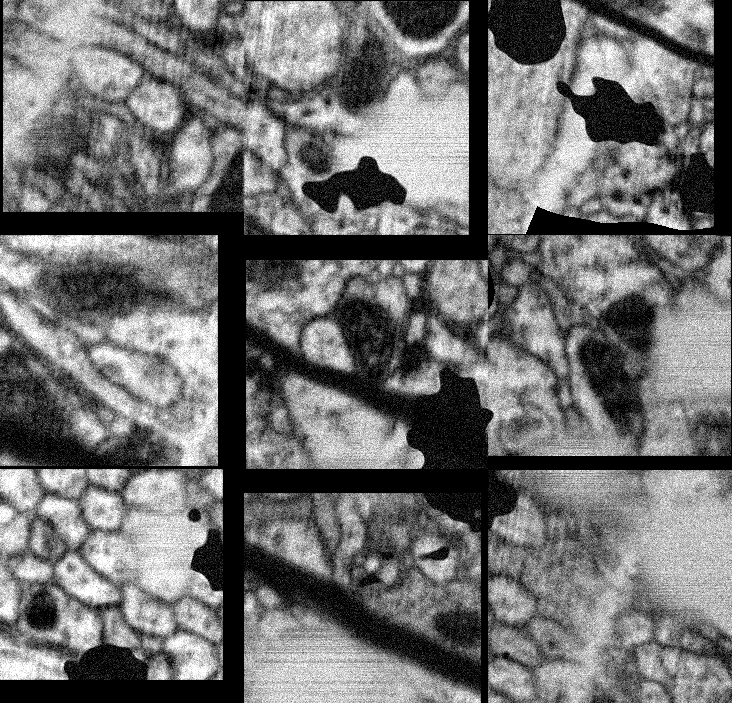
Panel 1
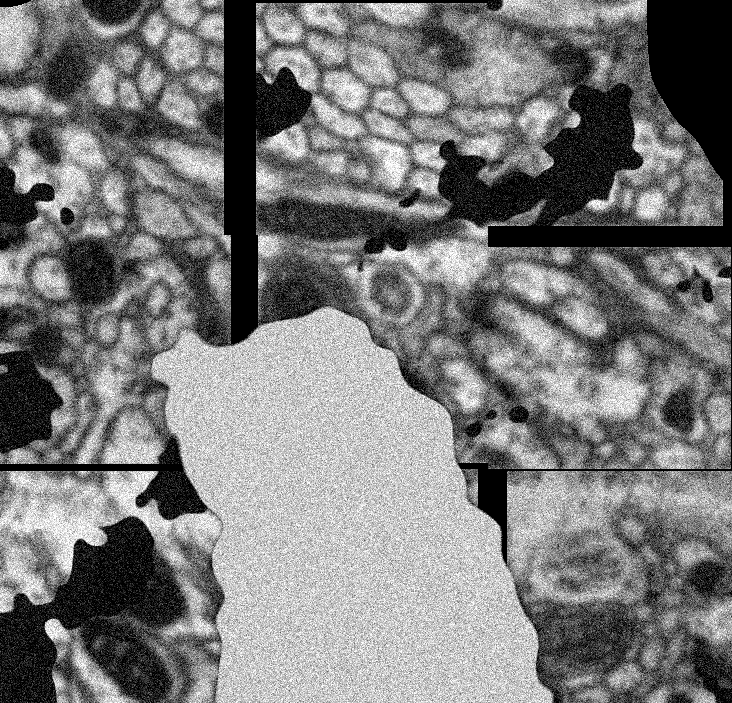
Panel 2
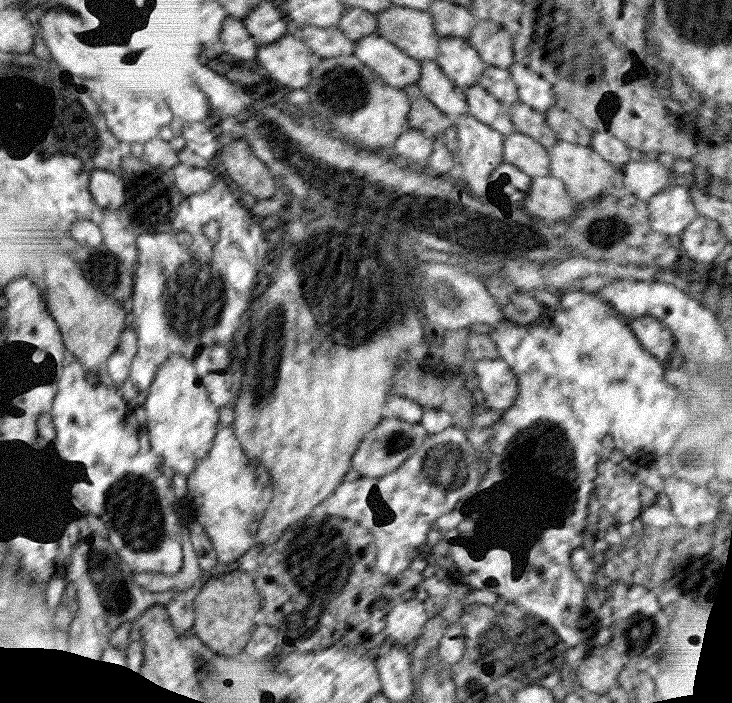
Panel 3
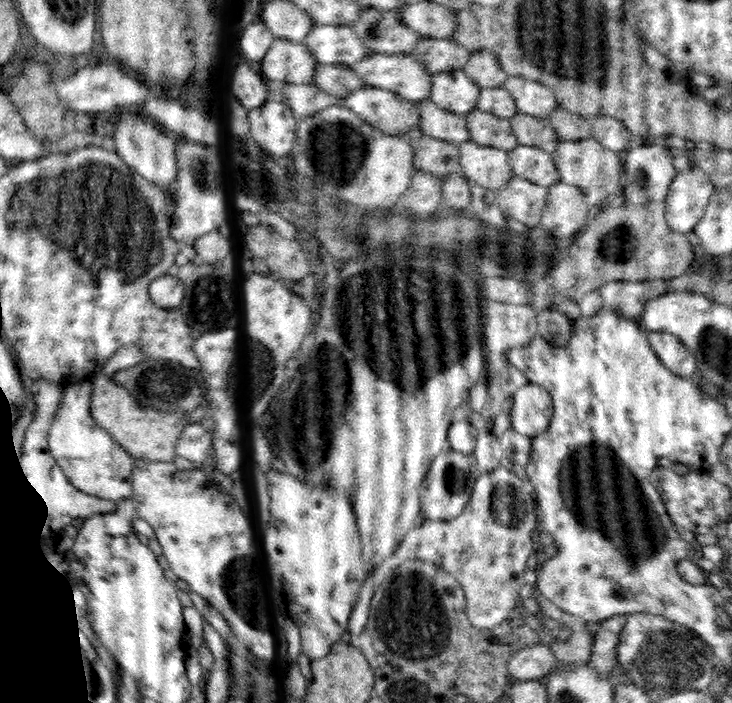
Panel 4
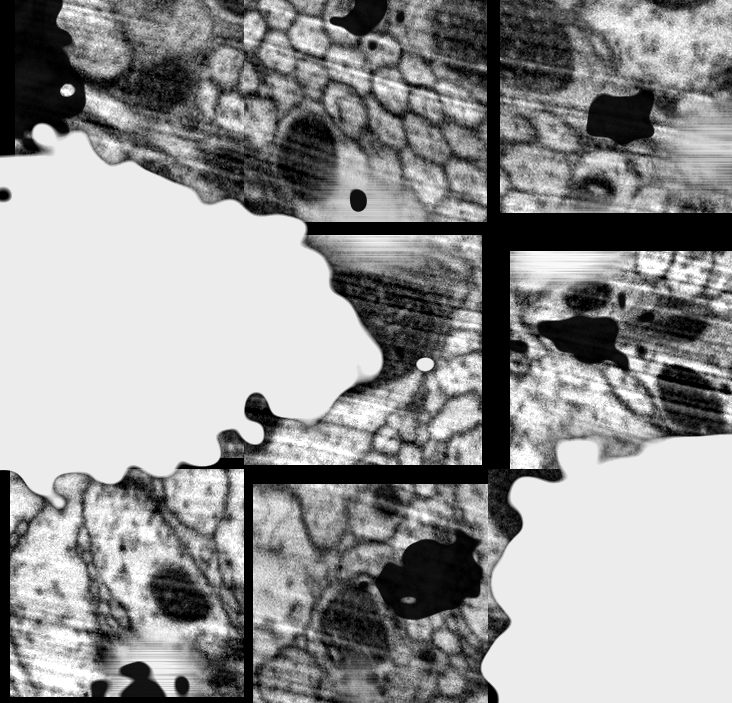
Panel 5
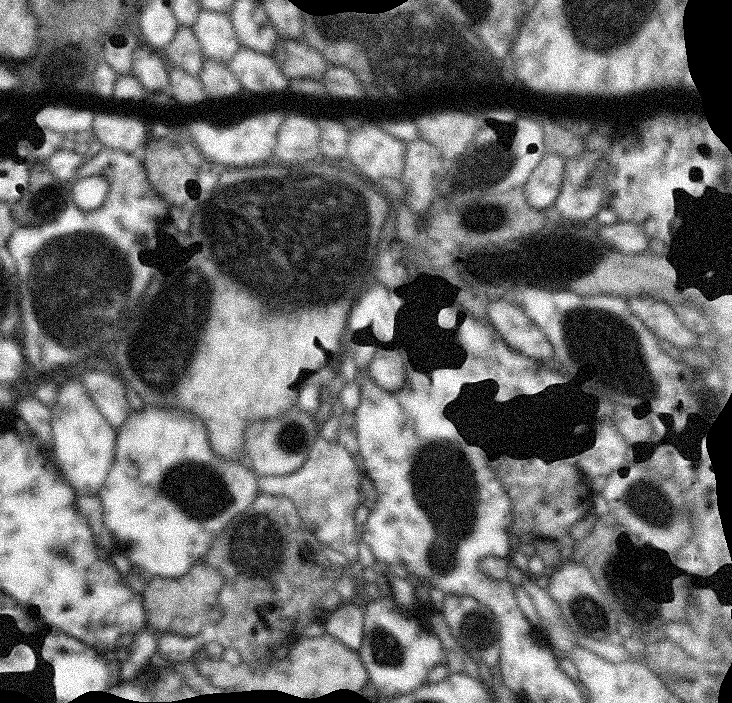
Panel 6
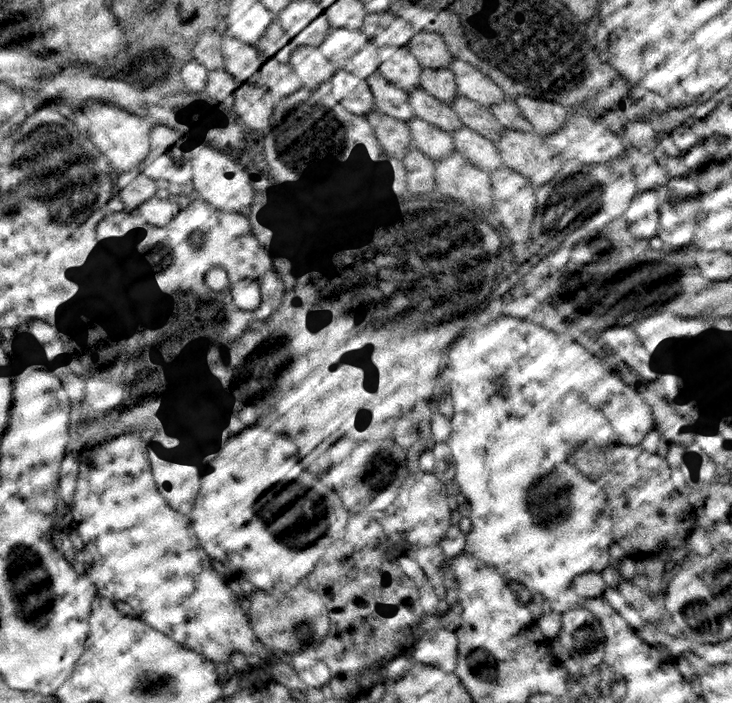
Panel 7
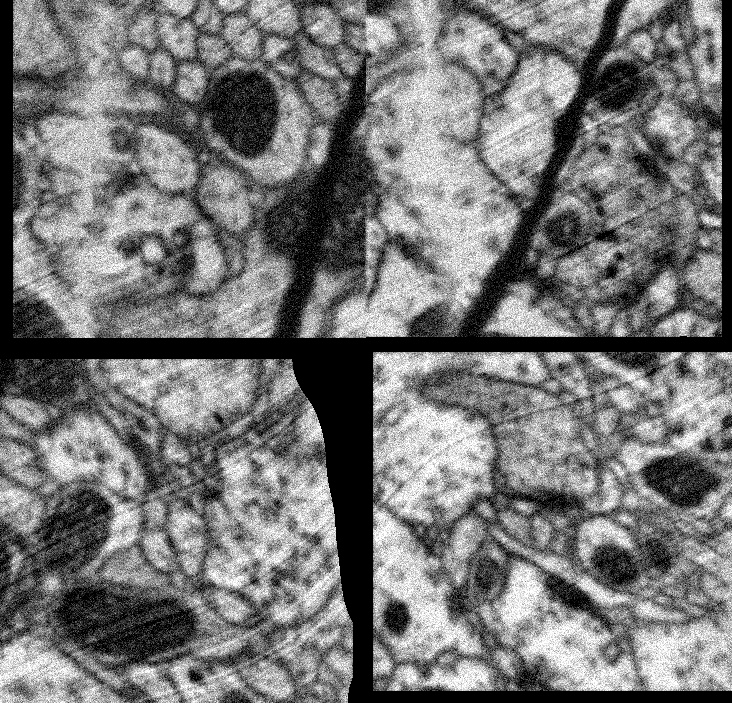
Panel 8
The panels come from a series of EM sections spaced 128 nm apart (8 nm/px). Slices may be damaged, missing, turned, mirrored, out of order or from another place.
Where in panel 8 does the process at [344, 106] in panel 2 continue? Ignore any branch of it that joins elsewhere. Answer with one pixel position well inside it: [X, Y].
[319, 24]

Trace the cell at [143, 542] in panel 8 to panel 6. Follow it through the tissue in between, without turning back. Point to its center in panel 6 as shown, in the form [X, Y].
[542, 187]

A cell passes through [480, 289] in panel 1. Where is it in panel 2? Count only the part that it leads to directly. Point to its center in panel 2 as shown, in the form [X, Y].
[155, 213]

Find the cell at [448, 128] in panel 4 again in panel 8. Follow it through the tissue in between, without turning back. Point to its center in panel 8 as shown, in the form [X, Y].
[319, 62]

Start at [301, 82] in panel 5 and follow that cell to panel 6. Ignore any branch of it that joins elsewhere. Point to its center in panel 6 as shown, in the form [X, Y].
[216, 81]

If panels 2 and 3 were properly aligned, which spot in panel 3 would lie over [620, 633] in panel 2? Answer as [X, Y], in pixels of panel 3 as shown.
[547, 657]

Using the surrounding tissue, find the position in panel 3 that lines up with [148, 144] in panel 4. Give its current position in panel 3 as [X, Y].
[81, 51]

